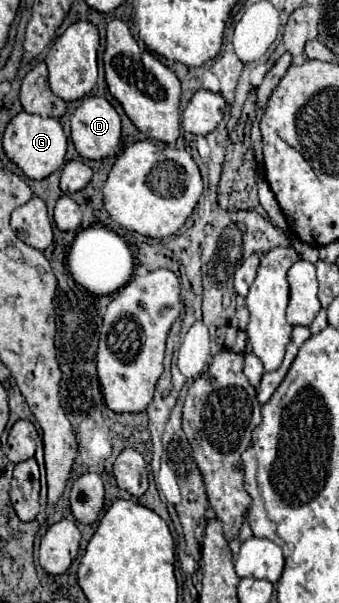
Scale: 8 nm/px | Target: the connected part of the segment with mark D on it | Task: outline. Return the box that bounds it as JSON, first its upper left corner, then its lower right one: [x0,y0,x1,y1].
[70,97,120,159]

